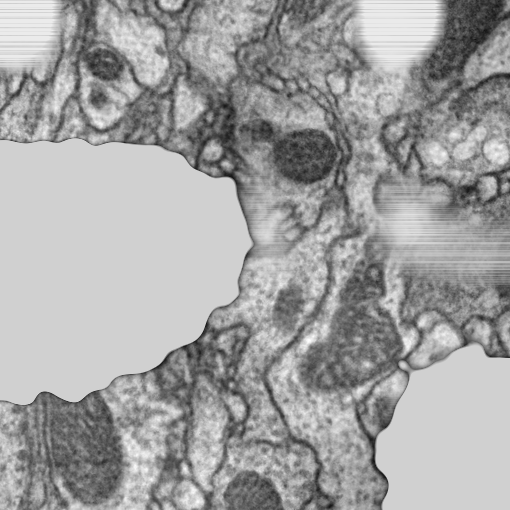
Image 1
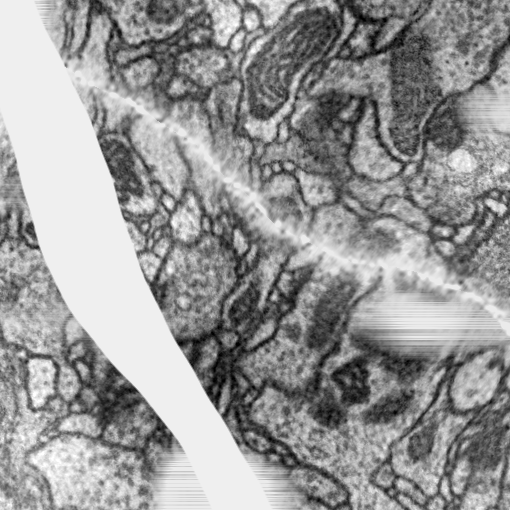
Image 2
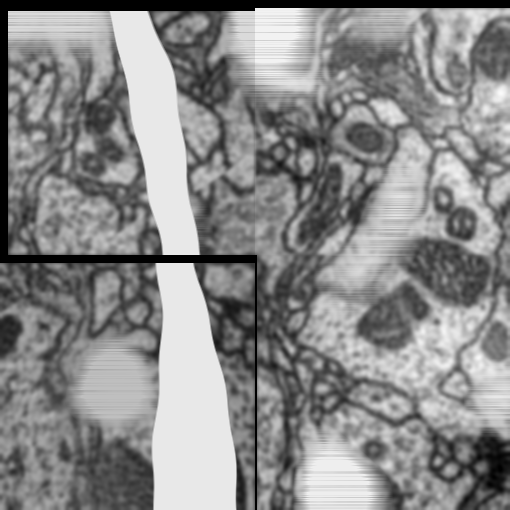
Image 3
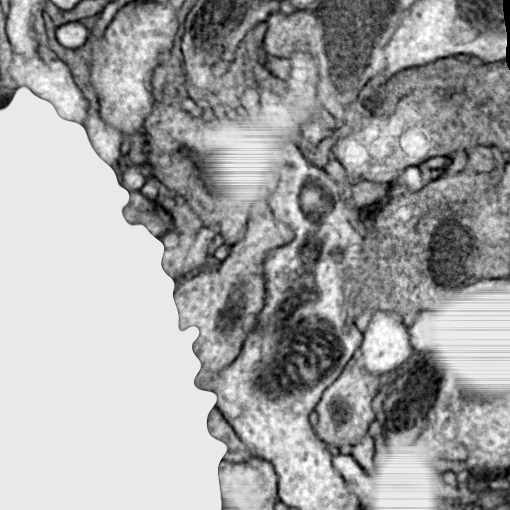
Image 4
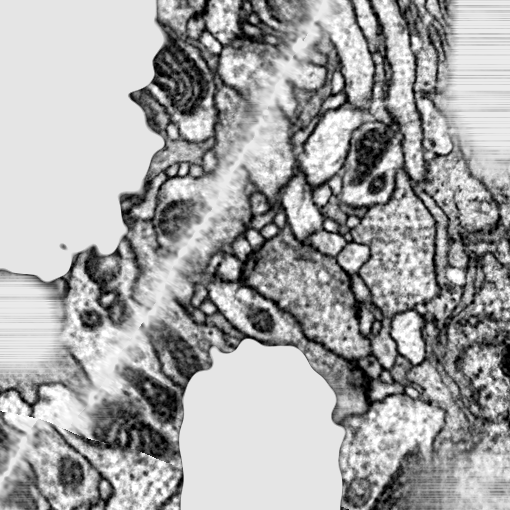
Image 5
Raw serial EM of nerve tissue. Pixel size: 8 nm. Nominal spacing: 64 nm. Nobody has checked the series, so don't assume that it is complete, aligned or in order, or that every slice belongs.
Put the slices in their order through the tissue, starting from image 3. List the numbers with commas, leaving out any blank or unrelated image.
3, 2, 5, 4, 1

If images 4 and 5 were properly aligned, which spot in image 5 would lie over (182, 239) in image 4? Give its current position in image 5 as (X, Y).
(233, 295)

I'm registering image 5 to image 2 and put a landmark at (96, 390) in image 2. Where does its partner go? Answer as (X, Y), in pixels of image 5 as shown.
(355, 357)

